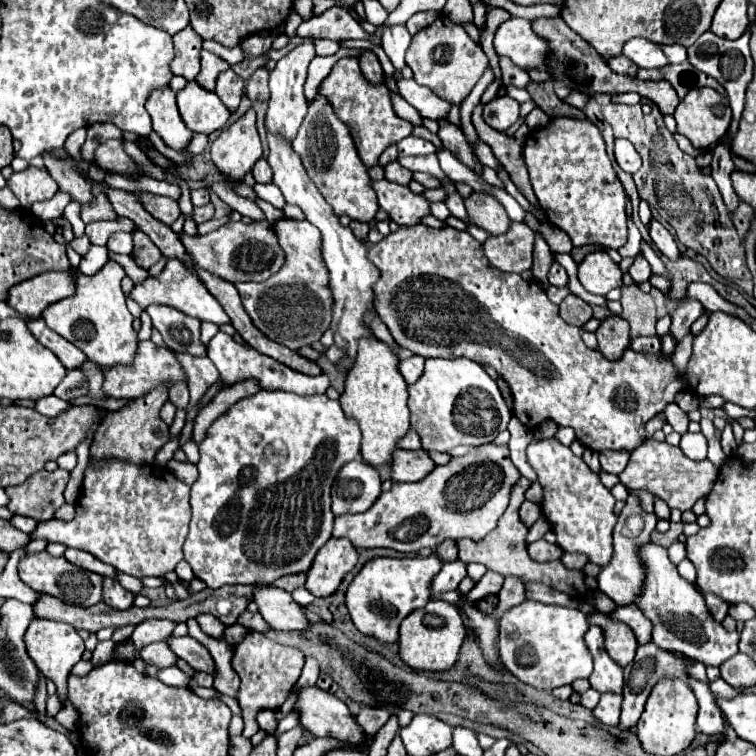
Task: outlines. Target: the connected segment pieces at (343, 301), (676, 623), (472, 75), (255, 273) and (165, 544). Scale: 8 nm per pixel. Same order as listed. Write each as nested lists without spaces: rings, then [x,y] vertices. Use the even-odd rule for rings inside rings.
[[[270,131],[266,135],[266,139],[268,139],[268,147],[270,147],[270,155],[266,157],[266,161],[274,173],[272,183],[282,191],[286,203],[300,207],[304,211],[306,219],[312,225],[316,225],[322,233],[322,257],[324,257],[328,273],[330,273],[330,289],[334,293],[334,317],[332,317],[330,327],[334,331],[334,343],[340,349],[348,351],[348,363],[352,363],[356,357],[358,339],[372,335],[372,331],[362,323],[362,317],[368,309],[372,309],[372,301],[374,301],[372,285],[378,281],[380,273],[366,259],[368,247],[352,235],[350,227],[340,225],[340,221],[332,213],[330,205],[324,201],[324,197],[316,189],[316,185],[312,185],[312,181],[308,179],[306,169],[302,167],[302,161],[298,157],[298,153],[292,149],[292,145],[282,135],[270,133]]]
[[[646,543],[640,547],[640,557],[646,569],[646,589],[636,605],[654,625],[652,643],[666,651],[682,651],[684,655],[690,655],[692,659],[714,667],[736,655],[736,641],[740,639],[740,635],[736,631],[726,631],[720,623],[714,621],[702,595],[698,593],[698,587],[678,575],[676,565],[672,565],[668,559],[668,551],[660,545]]]
[[[440,15],[434,23],[412,37],[410,49],[406,53],[406,65],[412,69],[416,83],[430,87],[436,95],[450,101],[452,105],[460,105],[488,67],[488,57],[484,55],[482,47],[470,39],[462,25],[456,25],[448,21],[448,17]]]
[[[230,221],[228,225],[220,227],[218,231],[212,231],[208,235],[200,235],[200,237],[190,237],[182,231],[180,239],[182,239],[186,251],[190,253],[194,265],[198,265],[230,283],[264,281],[284,265],[284,251],[280,249],[272,223],[268,223],[268,221],[252,221],[252,223]]]
[[[108,459],[108,461],[90,461],[84,471],[82,491],[78,497],[78,511],[74,521],[42,521],[38,529],[30,535],[32,539],[48,539],[64,543],[74,549],[82,549],[98,557],[100,561],[116,567],[118,571],[132,577],[164,577],[168,571],[174,571],[182,559],[182,545],[188,533],[190,523],[190,487],[178,481],[160,465],[136,465],[130,461]]]

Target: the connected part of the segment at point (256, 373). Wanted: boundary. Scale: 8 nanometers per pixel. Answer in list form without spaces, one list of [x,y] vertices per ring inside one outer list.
[[[222,331],[212,337],[212,341],[208,345],[208,357],[212,357],[212,363],[216,365],[216,369],[220,373],[222,387],[232,387],[232,385],[236,385],[240,381],[246,381],[246,379],[254,379],[260,385],[260,389],[286,389],[286,391],[294,391],[294,393],[300,393],[300,395],[324,393],[330,387],[328,375],[322,373],[322,375],[310,377],[310,375],[298,373],[298,371],[286,367],[284,363],[274,361],[272,357],[262,355],[262,353],[258,353],[256,349],[252,349],[248,345],[238,343],[234,337],[230,337],[230,335],[222,333]]]

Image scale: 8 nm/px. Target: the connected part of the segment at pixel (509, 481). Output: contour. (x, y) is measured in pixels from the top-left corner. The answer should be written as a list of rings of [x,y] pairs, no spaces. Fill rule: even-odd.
[[[486,443],[468,451],[462,457],[452,457],[448,465],[434,467],[428,477],[416,483],[394,483],[392,489],[388,493],[382,493],[376,503],[364,513],[336,517],[332,537],[346,537],[352,541],[354,547],[390,547],[400,553],[412,553],[424,547],[436,549],[436,545],[440,545],[444,539],[468,537],[472,541],[480,541],[496,527],[498,519],[508,507],[512,485],[516,485],[520,477],[520,471],[510,461],[508,447]]]

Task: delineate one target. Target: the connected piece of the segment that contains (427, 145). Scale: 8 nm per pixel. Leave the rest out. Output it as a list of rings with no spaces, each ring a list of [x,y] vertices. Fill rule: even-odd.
[[[410,135],[404,141],[400,141],[398,151],[400,155],[430,155],[430,153],[436,153],[436,147],[422,137]]]

